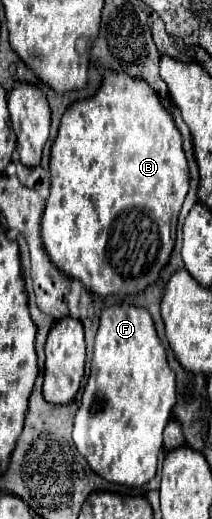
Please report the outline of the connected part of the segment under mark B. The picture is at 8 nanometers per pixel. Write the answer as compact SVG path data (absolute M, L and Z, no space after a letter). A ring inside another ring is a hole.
M109 73L109 77L103 79L103 85L99 87L95 97L79 101L65 111L57 139L51 149L49 171L51 171L51 195L47 199L45 211L43 211L41 239L43 239L45 251L49 253L49 259L57 265L57 269L61 269L71 279L79 279L89 291L93 291L101 297L141 293L147 285L155 283L161 269L167 265L173 245L175 245L177 217L179 217L183 199L189 189L189 165L187 165L187 159L185 159L185 153L181 147L181 133L173 125L173 119L169 117L169 113L159 103L159 97L153 91L153 87L145 85L145 81L137 81L135 77L129 77L127 73Z

